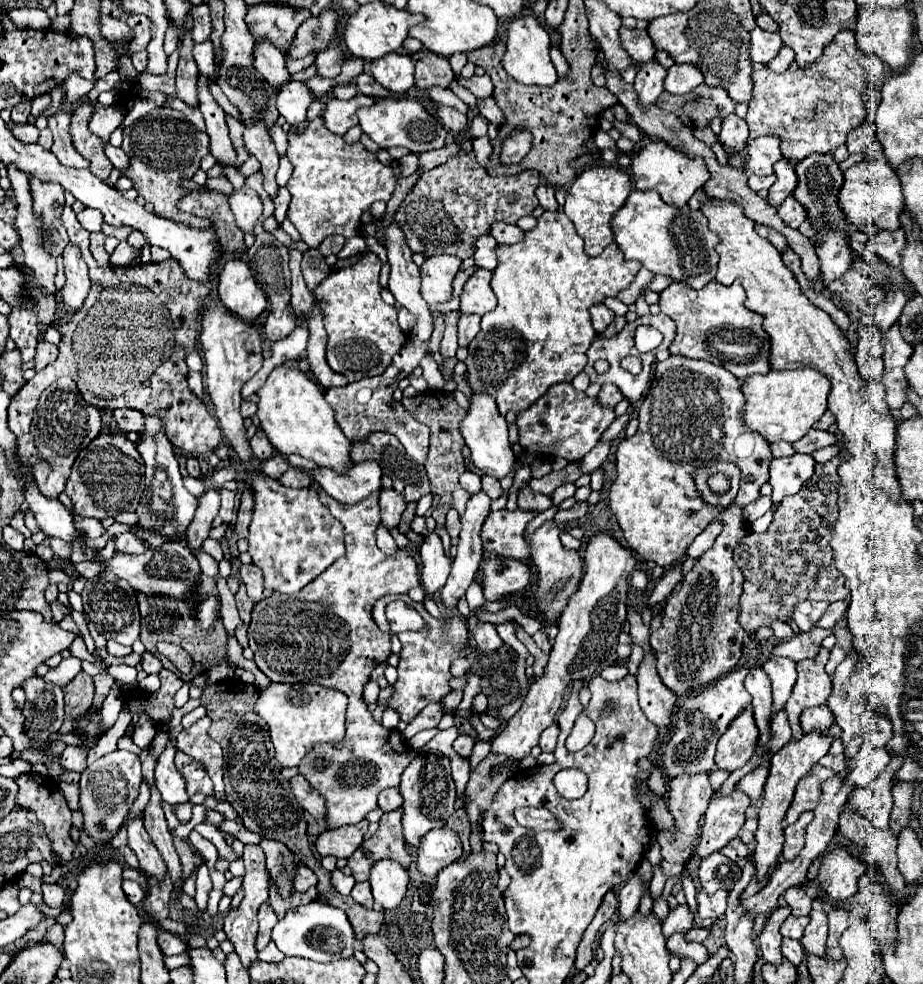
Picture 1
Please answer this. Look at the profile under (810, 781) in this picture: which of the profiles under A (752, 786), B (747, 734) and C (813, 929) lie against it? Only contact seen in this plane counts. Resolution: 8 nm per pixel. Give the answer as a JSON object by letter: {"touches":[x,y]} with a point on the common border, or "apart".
{"A":"apart","B":"apart","C":"apart"}

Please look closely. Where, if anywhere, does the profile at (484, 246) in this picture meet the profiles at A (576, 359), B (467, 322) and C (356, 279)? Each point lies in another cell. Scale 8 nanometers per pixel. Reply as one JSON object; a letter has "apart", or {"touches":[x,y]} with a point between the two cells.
{"A":{"touches":[495,257]},"B":"apart","C":"apart"}

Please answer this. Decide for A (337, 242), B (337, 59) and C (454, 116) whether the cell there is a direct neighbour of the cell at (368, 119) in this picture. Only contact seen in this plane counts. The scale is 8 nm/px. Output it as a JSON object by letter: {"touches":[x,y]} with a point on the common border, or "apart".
{"A":"apart","B":"apart","C":{"touches":[441,123]}}

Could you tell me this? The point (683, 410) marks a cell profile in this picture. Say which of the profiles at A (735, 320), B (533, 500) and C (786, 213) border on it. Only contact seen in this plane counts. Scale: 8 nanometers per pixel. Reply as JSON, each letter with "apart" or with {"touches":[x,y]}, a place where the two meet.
{"A":{"touches":[710,362]},"B":"apart","C":"apart"}

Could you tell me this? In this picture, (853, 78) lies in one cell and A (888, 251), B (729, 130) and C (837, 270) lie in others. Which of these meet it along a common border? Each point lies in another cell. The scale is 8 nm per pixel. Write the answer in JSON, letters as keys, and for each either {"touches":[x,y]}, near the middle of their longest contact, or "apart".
{"A":"apart","B":{"touches":[748,128]},"C":{"touches":[815,153]}}

